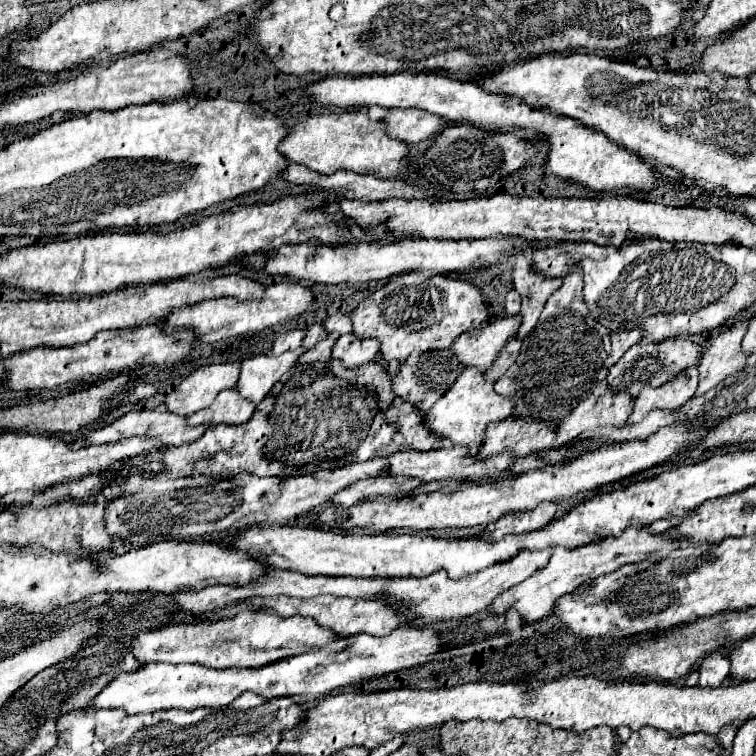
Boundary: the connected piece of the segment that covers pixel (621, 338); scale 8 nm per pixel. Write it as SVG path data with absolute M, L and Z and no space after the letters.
M619 330L619 332L611 332L611 354L607 358L605 368L611 368L623 354L627 348L631 348L633 344L637 344L643 338L643 332L637 330Z

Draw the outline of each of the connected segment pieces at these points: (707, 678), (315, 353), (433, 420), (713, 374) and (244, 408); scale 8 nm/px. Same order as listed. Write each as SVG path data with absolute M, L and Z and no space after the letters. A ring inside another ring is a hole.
M713 652L699 666L699 686L701 688L717 688L729 676L729 658Z
M327 336L325 340L321 340L315 348L307 350L301 358L299 358L299 364L313 364L313 362L325 362L325 360L331 360L331 348L335 344L339 336Z
M465 368L457 382L447 390L447 396L435 402L431 412L427 414L427 426L437 432L439 436L449 438L453 444L469 444L471 452L477 452L483 444L485 430L491 422L505 420L507 416L513 414L513 400L507 396L501 396L493 390L491 380L483 378L485 374L479 372L477 368Z
M747 324L725 328L717 334L711 346L703 352L699 364L699 388L697 394L705 394L729 376L743 370L747 354L741 350L741 340L747 332Z
M227 388L219 392L215 402L209 408L203 408L187 418L189 426L213 426L213 424L243 424L249 420L249 416L255 412L255 404L251 400L243 400L235 388Z

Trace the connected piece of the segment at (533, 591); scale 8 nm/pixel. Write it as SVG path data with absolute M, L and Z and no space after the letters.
M627 528L623 536L605 536L603 540L583 544L579 548L555 548L547 568L535 572L521 584L505 590L493 600L489 608L493 614L505 614L509 608L513 608L523 616L523 620L537 622L539 618L545 618L553 612L553 606L561 596L575 592L583 582L593 580L601 574L609 574L625 564L637 564L643 560L663 560L679 546L679 540L671 540L665 534L657 534L651 528Z

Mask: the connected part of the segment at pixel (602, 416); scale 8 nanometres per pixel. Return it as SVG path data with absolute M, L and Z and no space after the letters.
M597 380L587 398L581 400L573 412L559 422L559 434L555 436L555 448L573 442L585 430L595 426L625 426L627 416L633 412L633 398L629 394L615 392L607 386L607 380Z

